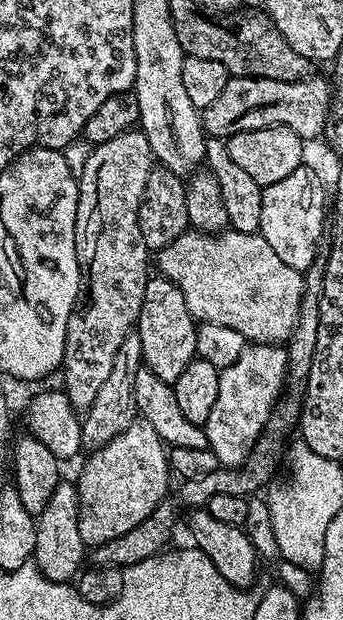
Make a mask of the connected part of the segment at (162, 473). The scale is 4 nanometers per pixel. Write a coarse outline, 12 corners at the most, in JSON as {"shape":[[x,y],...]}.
{"shape":[[140,417],[75,479],[92,549],[167,498],[167,445]]}

